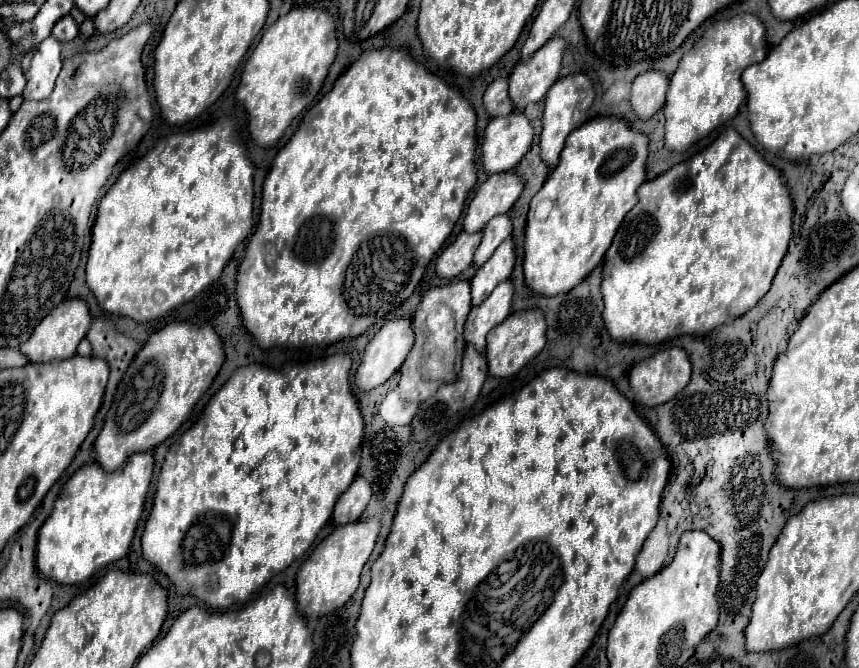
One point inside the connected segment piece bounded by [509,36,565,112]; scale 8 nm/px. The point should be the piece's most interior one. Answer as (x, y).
(530, 80)

